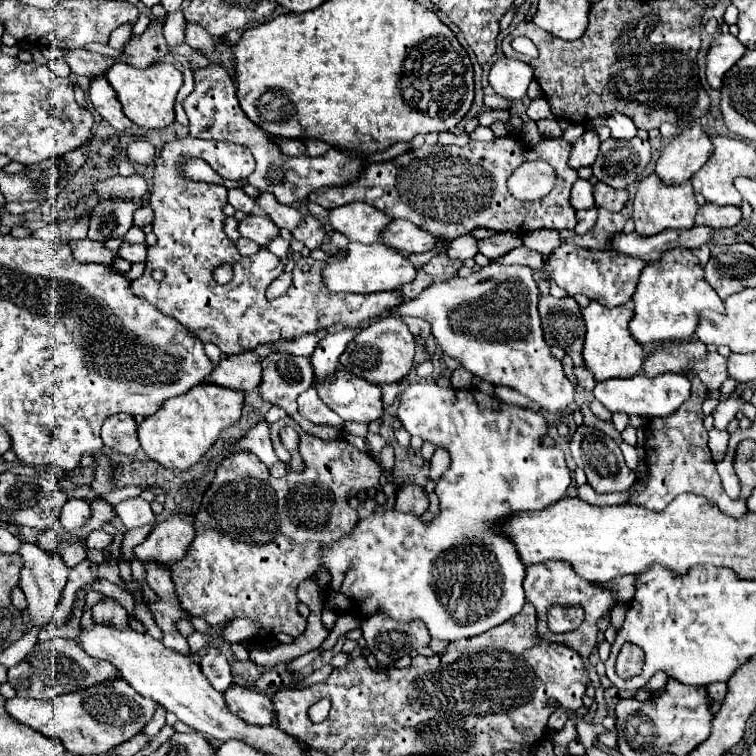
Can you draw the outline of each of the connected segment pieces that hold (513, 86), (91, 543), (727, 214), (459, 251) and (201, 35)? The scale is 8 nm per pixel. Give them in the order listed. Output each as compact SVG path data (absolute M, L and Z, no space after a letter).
M507 56L499 58L489 74L491 88L509 100L525 98L531 80L533 80L533 68L523 60Z
M93 532L85 540L85 546L87 548L95 548L95 550L105 550L111 542L113 542L113 536L107 536L107 532Z
M711 202L701 206L695 218L695 224L703 224L713 230L733 228L739 222L741 222L741 210L737 206L717 206Z
M465 234L465 236L455 238L455 240L449 244L447 258L449 258L449 260L461 260L461 262L463 262L463 260L473 258L477 252L479 252L479 248L477 248L477 240L475 240L473 236Z
M187 24L187 30L185 30L185 36L187 36L187 44L199 52L203 52L207 58L211 58L211 54L215 52L215 40L213 36L209 36L201 26L197 24Z

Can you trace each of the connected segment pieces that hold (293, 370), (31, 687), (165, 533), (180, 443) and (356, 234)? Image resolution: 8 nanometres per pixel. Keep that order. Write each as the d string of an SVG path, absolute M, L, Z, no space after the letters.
M285 352L269 354L263 360L263 382L259 394L263 400L281 406L293 420L301 424L303 418L297 412L295 400L303 390L313 386L313 380L315 372L309 358Z
M53 638L47 642L35 644L35 648L29 652L29 656L7 670L9 674L9 684L15 688L19 698L35 698L35 700L51 700L59 694L67 692L77 692L83 688L89 688L93 684L109 682L119 676L119 670L101 660L93 660L91 656L85 656L81 648L77 648L75 640L65 640L65 638Z
M173 514L169 520L151 530L151 534L139 546L135 546L135 556L143 564L153 560L165 564L165 568L171 568L171 564L185 556L193 536L193 516Z
M197 384L185 396L175 396L167 400L159 412L145 418L137 426L137 436L145 454L171 470L187 470L201 460L201 456L219 438L221 430L235 424L241 418L243 394L217 384Z
M363 202L345 204L341 208L331 210L329 214L329 222L337 232L345 234L351 242L357 240L363 244L381 242L381 232L391 220L393 218L385 212Z

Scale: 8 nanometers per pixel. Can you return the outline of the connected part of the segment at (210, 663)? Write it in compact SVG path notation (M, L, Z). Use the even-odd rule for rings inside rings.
M209 648L209 652L201 660L201 670L211 686L219 692L225 692L225 688L229 688L229 684L233 682L231 666L227 658L219 652L219 648Z

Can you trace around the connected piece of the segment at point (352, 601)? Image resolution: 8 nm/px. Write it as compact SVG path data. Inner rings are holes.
M421 380L417 384L409 384L403 392L401 392L401 400L399 400L399 408L397 408L397 418L401 420L403 428L411 434L411 436L419 436L423 438L423 442L431 442L439 448L445 448L451 454L451 468L441 476L441 480L437 482L435 494L439 496L441 502L441 512L437 518L433 518L431 522L423 522L419 516L413 514L405 514L401 510L383 510L383 514L373 512L367 518L361 518L353 530L349 534L345 534L343 538L339 538L333 544L321 544L319 546L319 562L321 566L327 568L327 572L331 574L331 580L327 584L327 588L323 590L323 598L325 598L325 606L331 608L335 614L351 614L359 620L365 620L367 616L373 616L377 612L387 614L389 618L397 620L397 622L411 622L411 620L423 620L429 634L433 638L439 640L459 640L459 638L471 638L477 634L483 634L507 620L511 620L515 614L521 612L523 604L525 604L525 592L523 592L523 578L525 578L525 566L521 564L521 560L517 560L517 550L513 548L511 540L505 540L505 536L497 536L497 524L501 524L501 518L505 520L509 514L513 512L523 512L523 510L541 510L547 508L555 502L559 502L561 498L565 498L567 488L571 484L571 472L565 464L565 456L557 446L541 446L541 438L547 434L547 420L543 418L541 412L529 410L529 408L521 408L517 404L505 404L495 396L483 394L475 388L453 388L453 386L441 386L437 382L431 380Z

